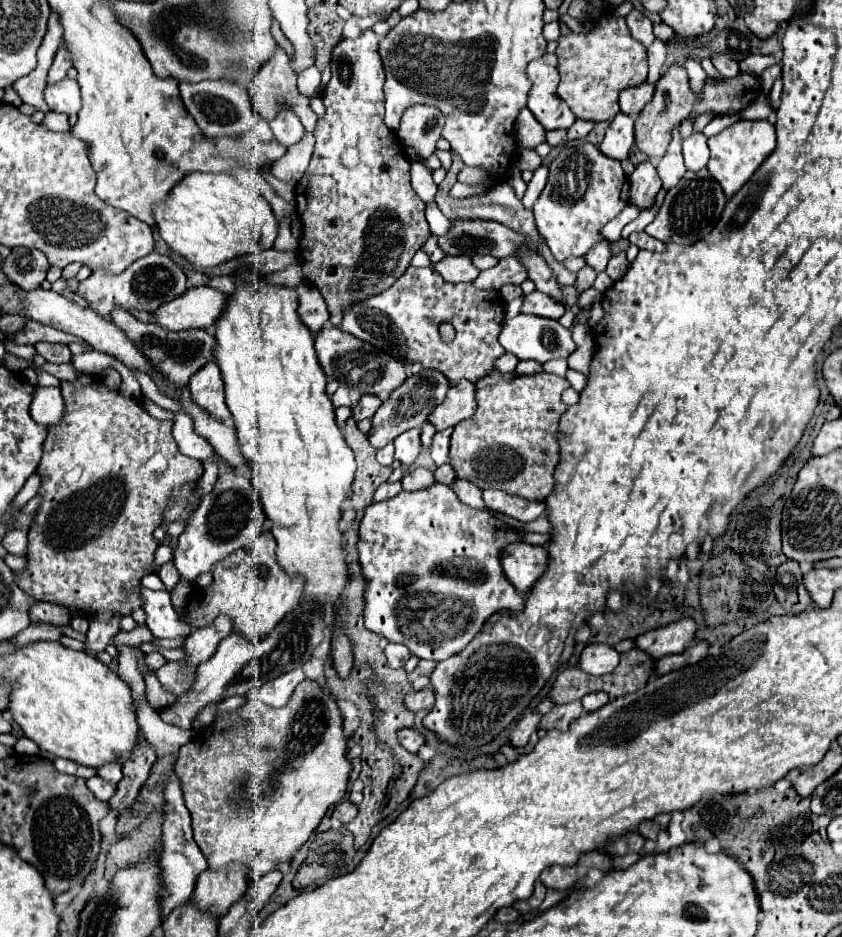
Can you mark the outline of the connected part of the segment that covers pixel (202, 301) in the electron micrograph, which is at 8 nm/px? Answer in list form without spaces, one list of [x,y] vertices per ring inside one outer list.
[[[208,286],[188,288],[182,296],[174,298],[154,312],[154,324],[174,332],[208,328],[218,320],[224,304],[226,294],[222,294],[220,290]]]

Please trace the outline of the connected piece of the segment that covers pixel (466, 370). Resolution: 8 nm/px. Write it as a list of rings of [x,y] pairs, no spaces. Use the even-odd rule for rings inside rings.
[[[410,266],[402,278],[398,278],[386,292],[380,292],[378,296],[370,296],[370,300],[364,300],[362,304],[350,304],[346,308],[346,316],[342,316],[340,330],[372,342],[376,348],[390,352],[396,358],[406,358],[410,362],[422,362],[424,368],[436,368],[440,370],[450,382],[456,380],[472,380],[478,382],[482,376],[486,376],[492,368],[494,362],[506,352],[500,342],[500,324],[504,320],[504,300],[500,298],[498,292],[490,290],[478,290],[472,284],[446,284],[434,268],[414,268]],[[440,322],[450,322],[456,328],[456,338],[450,344],[444,344],[438,334],[438,324]]]

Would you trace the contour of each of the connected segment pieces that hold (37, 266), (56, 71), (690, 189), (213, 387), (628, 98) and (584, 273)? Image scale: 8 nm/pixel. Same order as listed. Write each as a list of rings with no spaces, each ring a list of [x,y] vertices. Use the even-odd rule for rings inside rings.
[[[12,248],[12,254],[4,260],[4,274],[26,292],[40,288],[48,268],[50,264],[46,256],[40,250],[30,248]]]
[[[60,46],[58,52],[56,52],[56,56],[54,56],[52,68],[48,72],[48,82],[62,80],[70,68],[72,68],[72,64],[70,64],[70,52],[66,52],[66,48]]]
[[[706,168],[700,172],[686,172],[684,178],[670,190],[666,192],[664,204],[660,206],[658,216],[654,218],[652,224],[646,226],[646,232],[662,242],[676,242],[676,244],[694,244],[696,240],[702,238],[702,234],[710,234],[714,224],[720,220],[720,214],[726,206],[728,198],[720,184],[710,176]],[[674,216],[676,216],[676,228],[674,228]]]
[[[214,360],[210,364],[204,364],[188,384],[192,398],[196,404],[200,404],[204,410],[208,410],[212,416],[226,420],[230,418],[230,410],[224,400],[224,382],[220,376],[220,368]]]
[[[648,82],[634,88],[626,88],[626,92],[622,92],[620,96],[620,110],[624,114],[636,116],[652,100],[652,94],[654,94],[654,84]]]
[[[584,266],[584,268],[578,272],[578,276],[576,276],[576,284],[574,284],[576,292],[582,294],[584,290],[588,290],[588,288],[592,286],[594,278],[596,278],[596,272],[594,272],[590,266]]]

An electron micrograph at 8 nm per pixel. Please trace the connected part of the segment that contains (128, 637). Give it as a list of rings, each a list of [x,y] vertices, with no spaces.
[[[136,626],[132,632],[118,632],[112,638],[112,644],[130,644],[130,646],[140,646],[142,642],[152,642],[154,634],[148,630],[148,626]]]

